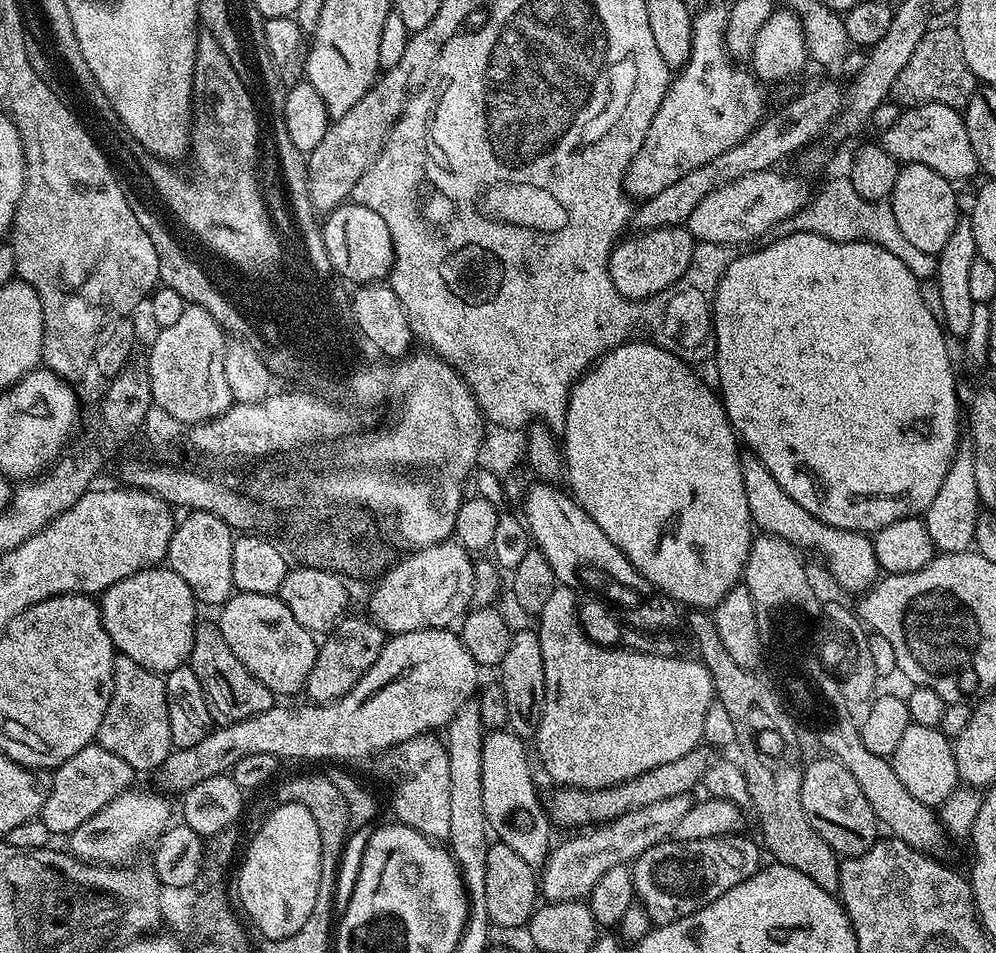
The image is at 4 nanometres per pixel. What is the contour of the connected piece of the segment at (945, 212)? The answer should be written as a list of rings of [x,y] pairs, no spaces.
[[[905,164],[898,174],[898,182],[894,182],[894,190],[890,203],[894,210],[894,218],[898,218],[898,226],[902,234],[918,250],[926,250],[933,254],[946,246],[950,234],[954,234],[954,226],[961,219],[962,212],[956,205],[956,192],[953,181],[942,178],[930,166],[921,164]]]

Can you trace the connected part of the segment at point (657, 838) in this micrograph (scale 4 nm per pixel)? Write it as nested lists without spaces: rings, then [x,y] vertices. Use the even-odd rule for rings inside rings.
[[[691,795],[665,798],[663,802],[642,806],[642,810],[630,810],[630,814],[622,814],[617,820],[609,820],[607,824],[597,824],[589,830],[569,835],[572,836],[569,840],[564,840],[561,844],[559,841],[553,847],[544,867],[539,869],[539,895],[548,902],[584,900],[594,890],[594,882],[598,882],[598,878],[602,878],[606,870],[619,864],[631,865],[643,852],[650,850],[650,846],[669,839],[693,803]]]

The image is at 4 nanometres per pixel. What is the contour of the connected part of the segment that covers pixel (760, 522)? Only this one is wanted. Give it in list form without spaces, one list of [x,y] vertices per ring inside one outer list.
[[[751,450],[741,451],[740,469],[742,470],[742,486],[746,486],[746,506],[750,506],[750,518],[753,525],[761,533],[769,536],[781,536],[798,550],[813,548],[824,559],[830,575],[836,579],[840,588],[848,592],[863,594],[876,583],[881,575],[880,563],[874,554],[872,536],[862,532],[847,532],[841,528],[830,526],[794,502],[778,482],[774,482],[774,474],[762,466],[762,462]]]

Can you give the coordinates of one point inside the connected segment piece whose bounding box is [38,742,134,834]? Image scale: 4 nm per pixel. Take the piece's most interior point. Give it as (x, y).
(80, 786)

